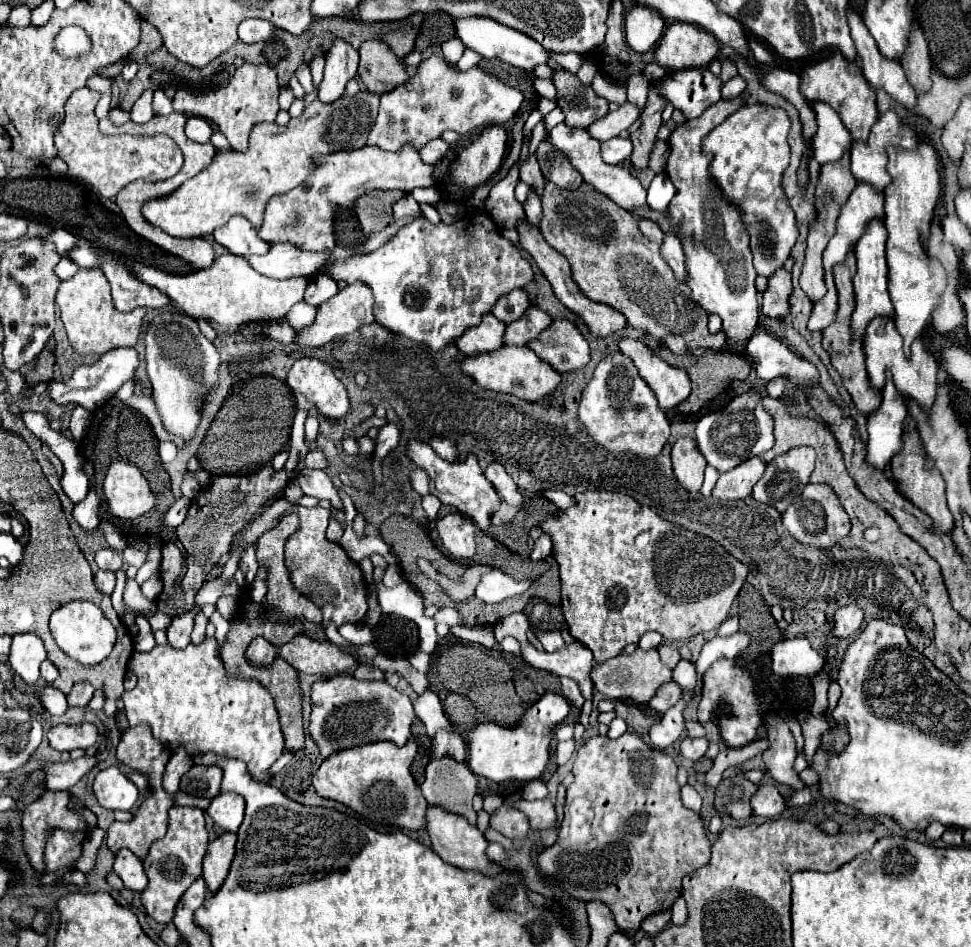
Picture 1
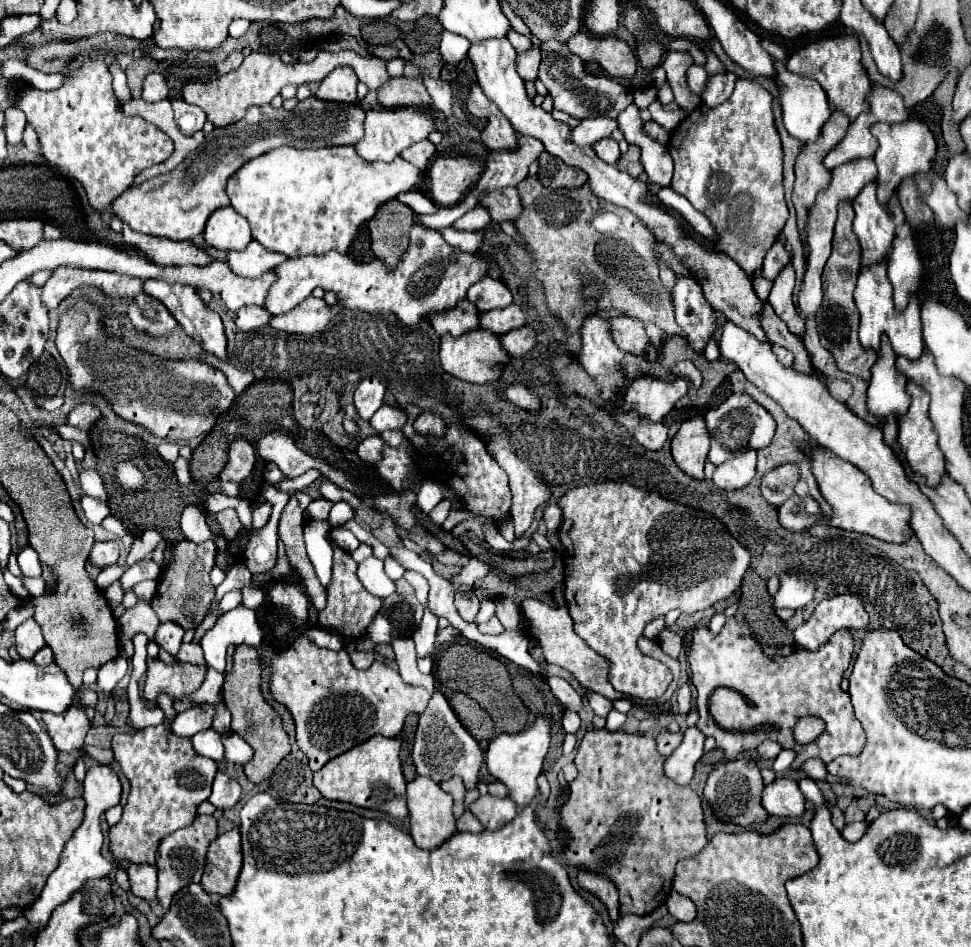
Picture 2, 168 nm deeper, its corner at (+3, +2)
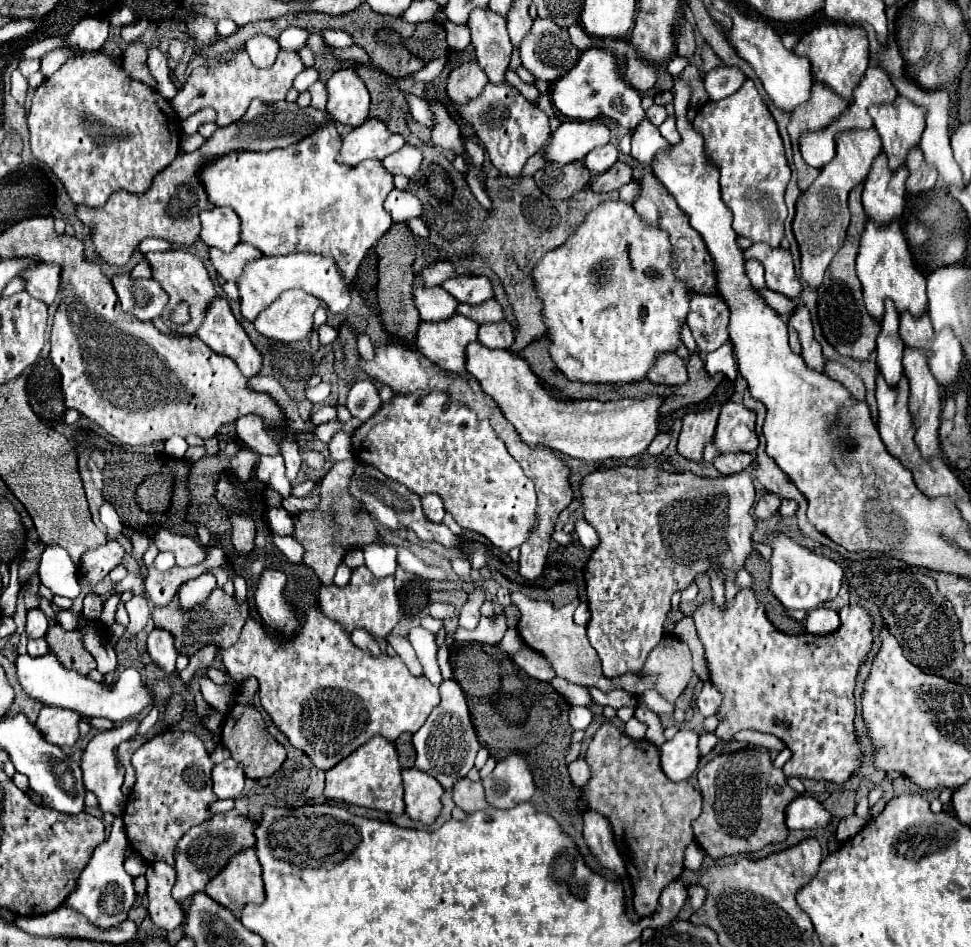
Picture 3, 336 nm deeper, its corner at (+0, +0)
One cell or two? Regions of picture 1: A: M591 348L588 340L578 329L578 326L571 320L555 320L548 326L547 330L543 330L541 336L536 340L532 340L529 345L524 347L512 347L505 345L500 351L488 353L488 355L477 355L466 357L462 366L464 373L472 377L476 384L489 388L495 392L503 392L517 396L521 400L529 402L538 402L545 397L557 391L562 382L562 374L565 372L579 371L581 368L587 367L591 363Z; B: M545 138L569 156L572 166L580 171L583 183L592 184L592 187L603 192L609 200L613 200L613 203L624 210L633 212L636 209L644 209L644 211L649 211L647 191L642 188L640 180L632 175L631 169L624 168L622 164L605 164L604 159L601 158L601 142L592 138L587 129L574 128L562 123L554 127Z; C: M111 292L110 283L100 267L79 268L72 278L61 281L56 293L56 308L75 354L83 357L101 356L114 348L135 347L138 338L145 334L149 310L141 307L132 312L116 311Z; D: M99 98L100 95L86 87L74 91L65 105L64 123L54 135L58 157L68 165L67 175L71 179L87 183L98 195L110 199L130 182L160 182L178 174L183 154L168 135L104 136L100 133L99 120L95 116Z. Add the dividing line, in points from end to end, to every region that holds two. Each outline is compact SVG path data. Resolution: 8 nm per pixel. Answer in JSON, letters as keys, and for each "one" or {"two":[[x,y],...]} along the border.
{"A":{"two":[[526,346],[544,360],[562,373]]},"B":"one","C":"one","D":"one"}

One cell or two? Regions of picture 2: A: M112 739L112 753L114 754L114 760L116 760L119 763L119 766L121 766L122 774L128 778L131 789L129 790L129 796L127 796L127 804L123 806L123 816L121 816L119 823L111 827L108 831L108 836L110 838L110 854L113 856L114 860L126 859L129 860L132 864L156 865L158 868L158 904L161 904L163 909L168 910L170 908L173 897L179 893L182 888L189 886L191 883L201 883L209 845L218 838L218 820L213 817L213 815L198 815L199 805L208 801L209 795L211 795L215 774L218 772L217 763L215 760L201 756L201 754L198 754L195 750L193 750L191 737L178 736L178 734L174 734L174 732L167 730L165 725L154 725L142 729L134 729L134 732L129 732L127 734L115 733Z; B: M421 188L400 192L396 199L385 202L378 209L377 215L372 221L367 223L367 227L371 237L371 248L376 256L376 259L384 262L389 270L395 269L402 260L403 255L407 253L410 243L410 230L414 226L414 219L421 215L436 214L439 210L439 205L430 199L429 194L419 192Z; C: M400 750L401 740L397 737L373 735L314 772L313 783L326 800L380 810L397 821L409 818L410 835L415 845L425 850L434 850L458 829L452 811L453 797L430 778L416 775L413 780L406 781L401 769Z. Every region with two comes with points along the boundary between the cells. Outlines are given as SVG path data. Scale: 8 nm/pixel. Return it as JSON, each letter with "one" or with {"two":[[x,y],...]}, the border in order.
{"A":{"two":[[198,815],[191,824],[172,831],[160,840],[155,857],[156,864]]},"B":{"two":[[396,199],[404,203],[415,217]]},"C":{"two":[[406,781],[405,804],[408,817]]}}

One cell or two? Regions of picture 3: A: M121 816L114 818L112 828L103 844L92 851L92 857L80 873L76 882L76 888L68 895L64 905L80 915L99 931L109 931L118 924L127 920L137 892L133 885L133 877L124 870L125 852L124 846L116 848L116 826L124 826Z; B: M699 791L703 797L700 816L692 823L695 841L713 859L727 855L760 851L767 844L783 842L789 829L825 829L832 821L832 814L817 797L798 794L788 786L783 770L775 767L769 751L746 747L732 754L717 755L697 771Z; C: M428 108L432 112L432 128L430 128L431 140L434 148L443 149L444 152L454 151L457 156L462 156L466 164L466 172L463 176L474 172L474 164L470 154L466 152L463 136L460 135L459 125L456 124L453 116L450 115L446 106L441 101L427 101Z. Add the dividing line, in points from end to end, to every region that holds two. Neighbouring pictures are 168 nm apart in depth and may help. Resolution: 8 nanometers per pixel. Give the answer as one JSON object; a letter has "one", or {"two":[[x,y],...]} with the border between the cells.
{"A":"one","B":{"two":[[797,793],[783,811],[784,823],[789,828]]},"C":"one"}

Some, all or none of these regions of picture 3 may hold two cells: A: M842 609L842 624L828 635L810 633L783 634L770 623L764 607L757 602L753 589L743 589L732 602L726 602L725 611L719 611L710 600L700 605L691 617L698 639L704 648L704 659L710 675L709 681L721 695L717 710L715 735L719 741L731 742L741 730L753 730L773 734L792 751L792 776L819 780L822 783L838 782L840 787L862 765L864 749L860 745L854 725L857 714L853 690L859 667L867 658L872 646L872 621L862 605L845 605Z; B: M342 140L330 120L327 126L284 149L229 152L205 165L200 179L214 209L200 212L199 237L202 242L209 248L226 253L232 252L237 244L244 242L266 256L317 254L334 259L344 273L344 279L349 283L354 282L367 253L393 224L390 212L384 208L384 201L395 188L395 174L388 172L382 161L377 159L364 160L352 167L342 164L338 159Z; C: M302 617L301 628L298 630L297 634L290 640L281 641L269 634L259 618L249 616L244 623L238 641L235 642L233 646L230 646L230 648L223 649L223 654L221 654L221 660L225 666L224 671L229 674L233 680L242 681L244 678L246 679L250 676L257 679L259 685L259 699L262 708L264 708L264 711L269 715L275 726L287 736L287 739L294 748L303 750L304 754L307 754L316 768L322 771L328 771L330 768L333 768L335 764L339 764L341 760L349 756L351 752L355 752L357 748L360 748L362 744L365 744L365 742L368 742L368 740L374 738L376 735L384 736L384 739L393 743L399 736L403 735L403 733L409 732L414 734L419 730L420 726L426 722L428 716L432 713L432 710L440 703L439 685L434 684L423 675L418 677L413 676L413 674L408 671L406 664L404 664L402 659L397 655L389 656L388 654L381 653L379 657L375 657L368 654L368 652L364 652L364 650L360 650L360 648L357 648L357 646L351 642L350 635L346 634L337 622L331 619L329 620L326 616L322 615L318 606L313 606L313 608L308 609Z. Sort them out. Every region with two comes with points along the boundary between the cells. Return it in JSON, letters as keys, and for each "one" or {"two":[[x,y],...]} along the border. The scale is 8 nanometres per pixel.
{"A":"one","B":{"two":[[214,207],[228,206],[239,218],[239,238],[241,241]]},"C":"one"}

